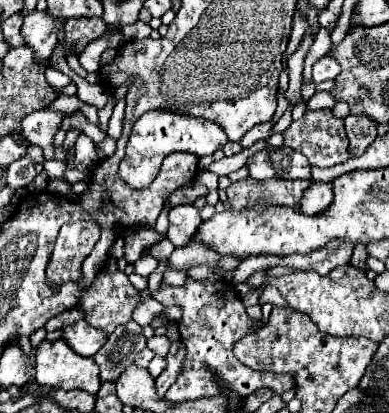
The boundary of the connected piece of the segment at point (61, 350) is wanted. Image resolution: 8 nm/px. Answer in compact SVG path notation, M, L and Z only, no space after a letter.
M63 339L55 343L43 341L35 351L35 379L43 387L61 387L61 389L83 389L95 395L101 387L99 381L99 367L95 365L93 357L79 357Z

